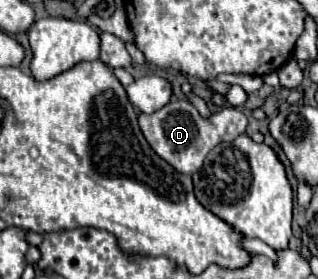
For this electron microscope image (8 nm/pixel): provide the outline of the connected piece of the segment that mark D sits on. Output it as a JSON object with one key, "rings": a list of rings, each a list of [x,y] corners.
{"rings":[[[175,100],[153,114],[139,114],[139,126],[149,146],[175,170],[193,174],[203,166],[205,156],[221,142],[231,142],[247,128],[247,118],[233,106],[223,106],[211,114],[209,120],[201,118],[197,108],[189,100]]]}

